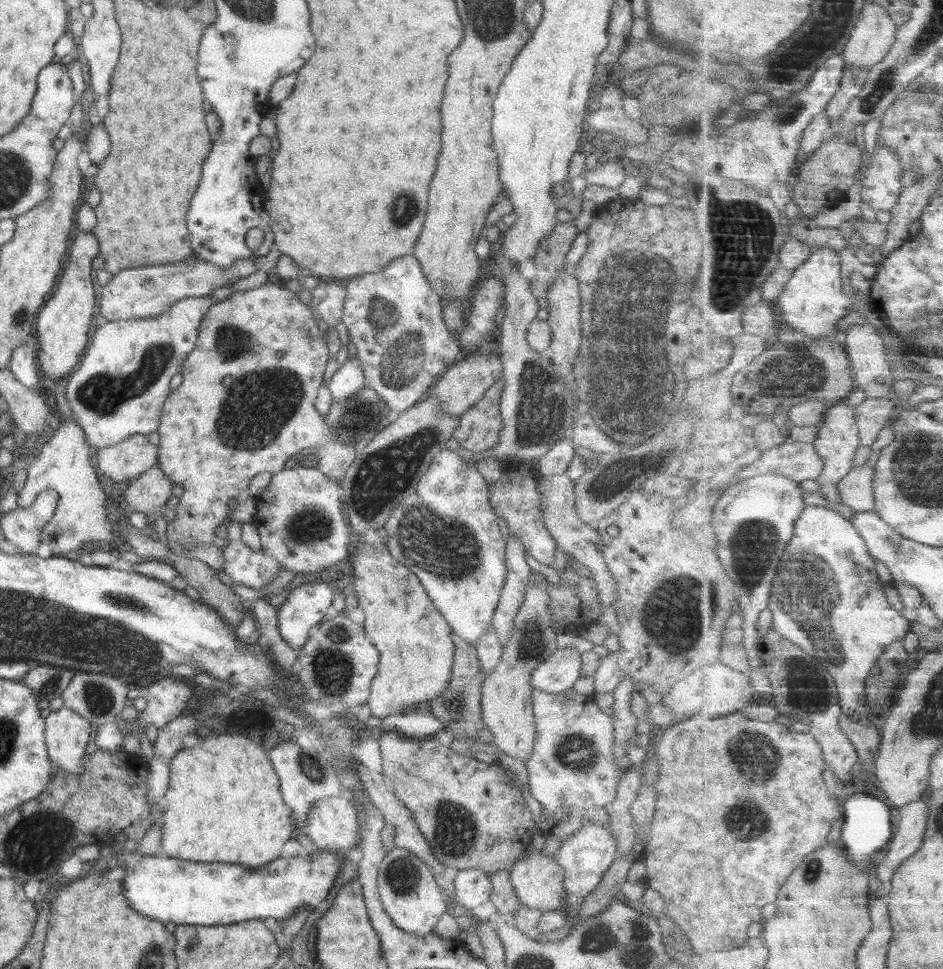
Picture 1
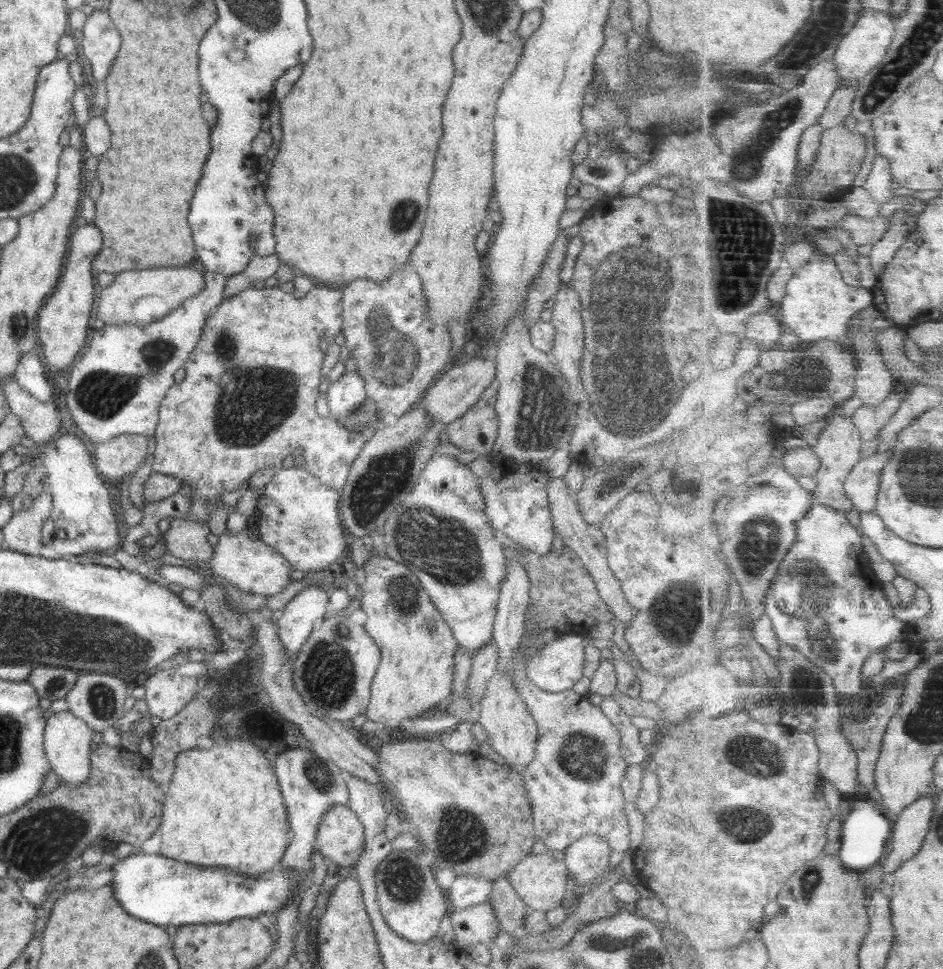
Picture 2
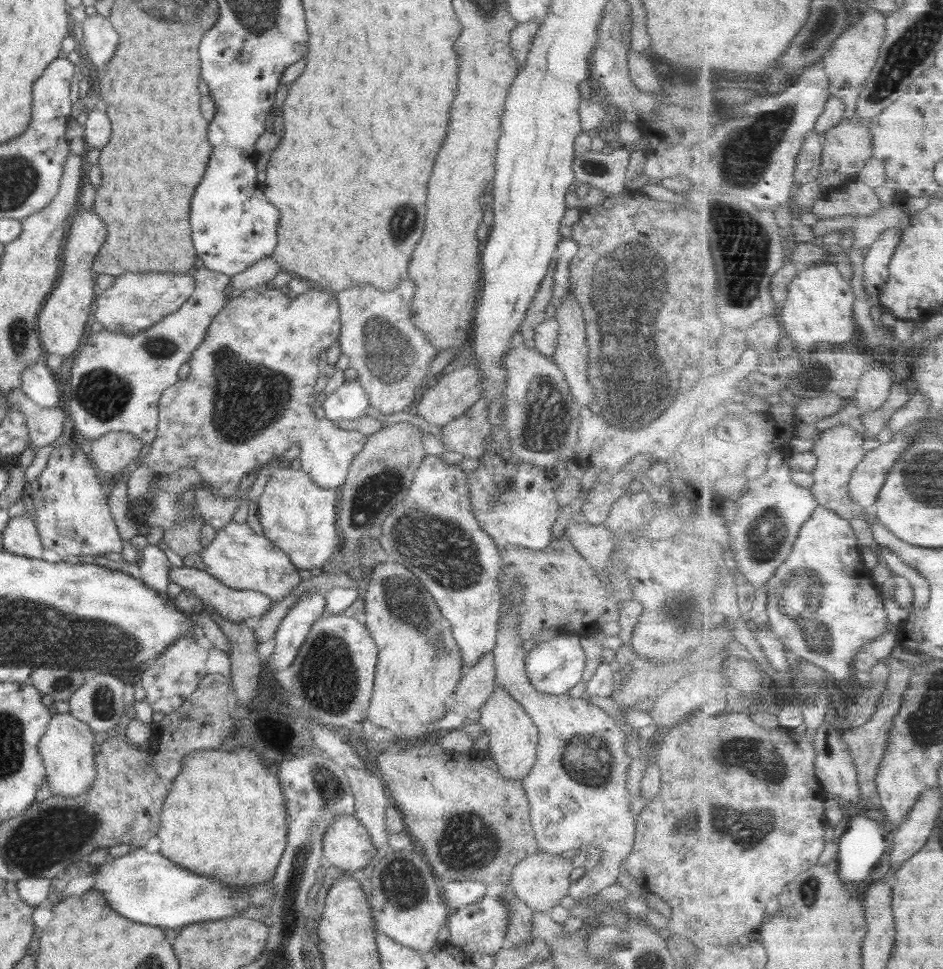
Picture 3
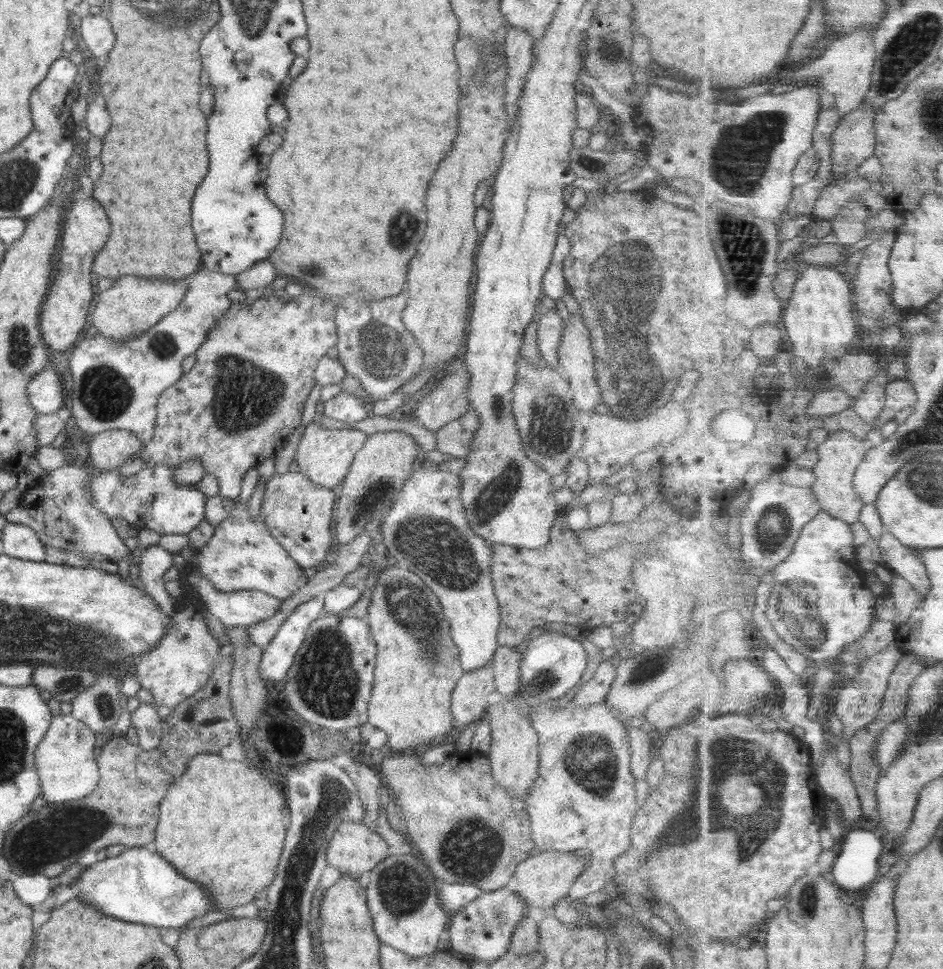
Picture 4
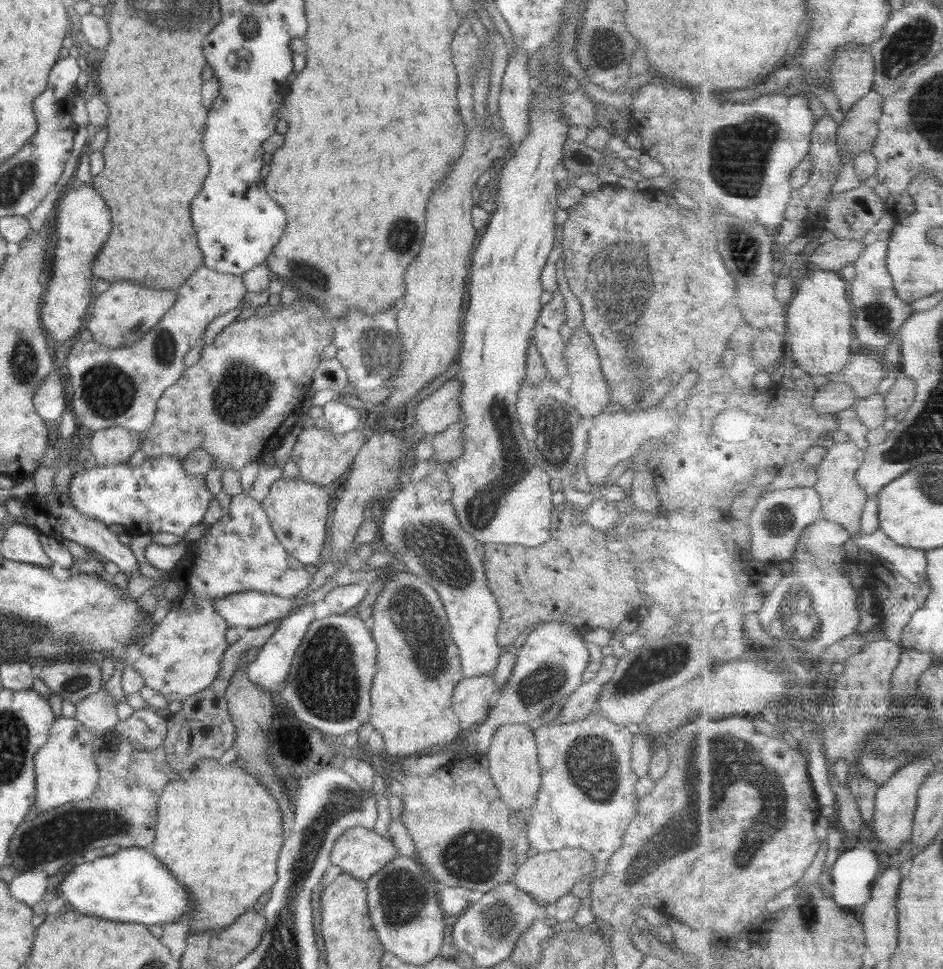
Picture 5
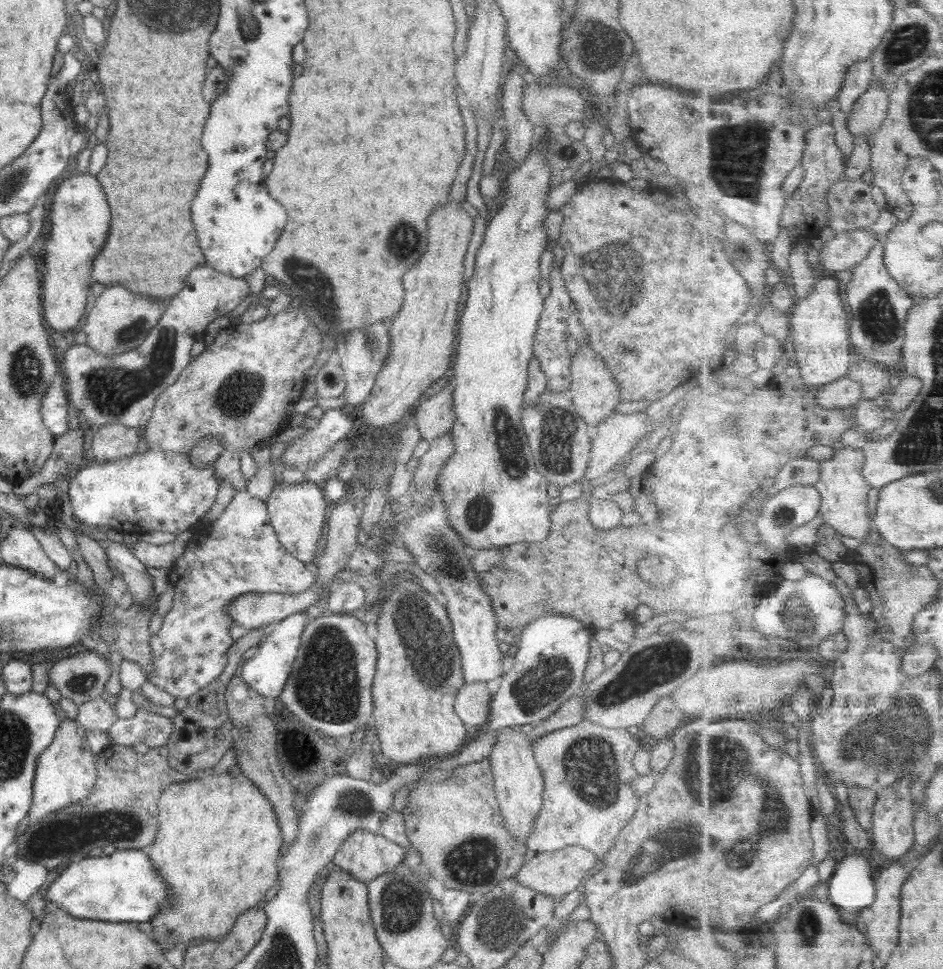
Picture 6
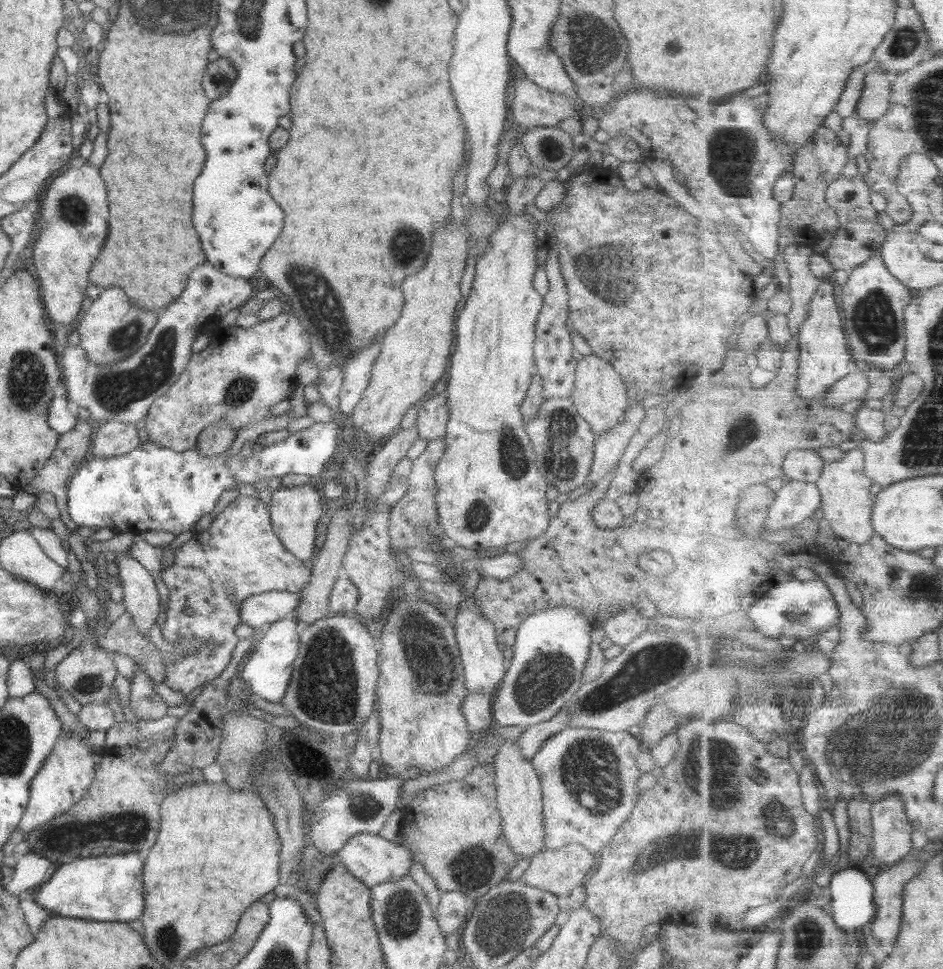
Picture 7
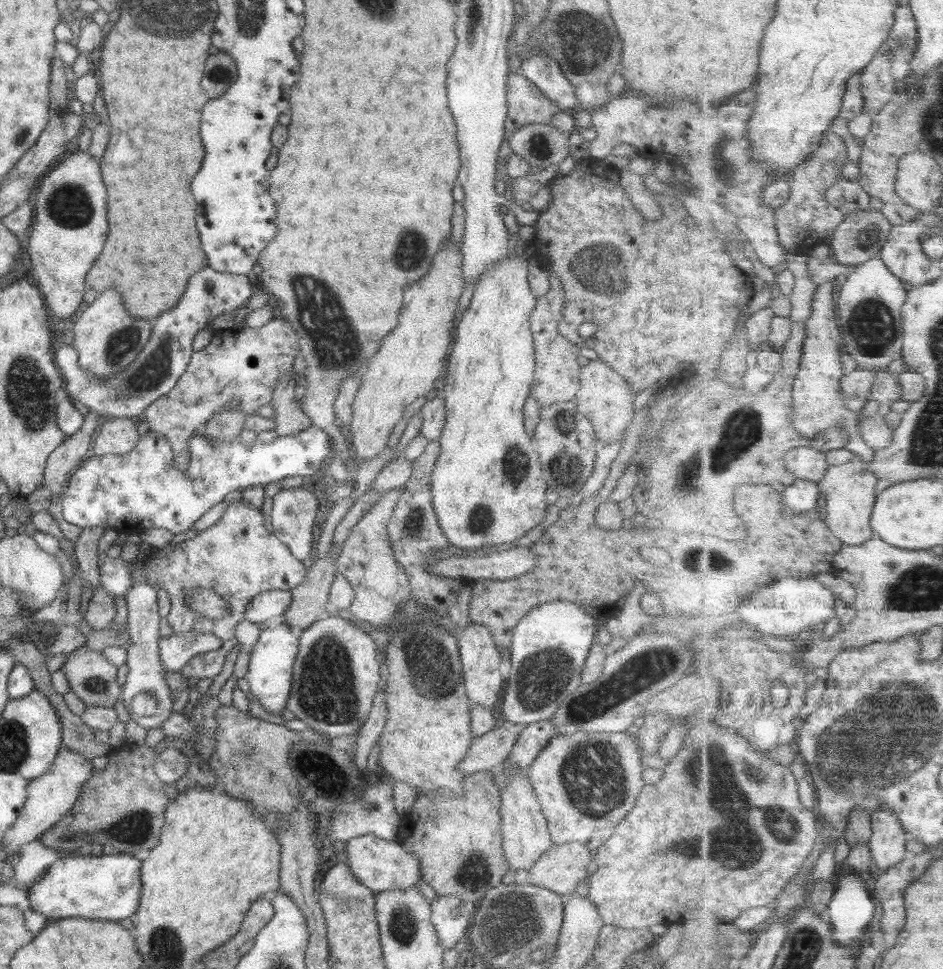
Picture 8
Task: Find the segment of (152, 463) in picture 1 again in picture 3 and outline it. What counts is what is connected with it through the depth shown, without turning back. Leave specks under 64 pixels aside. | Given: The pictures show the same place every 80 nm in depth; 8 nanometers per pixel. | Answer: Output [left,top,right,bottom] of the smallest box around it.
[86,432,143,477]

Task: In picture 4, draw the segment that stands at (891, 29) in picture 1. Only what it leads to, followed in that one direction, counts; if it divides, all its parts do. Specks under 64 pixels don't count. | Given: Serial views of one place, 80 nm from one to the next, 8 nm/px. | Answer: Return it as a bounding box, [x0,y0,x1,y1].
[795,29,877,117]

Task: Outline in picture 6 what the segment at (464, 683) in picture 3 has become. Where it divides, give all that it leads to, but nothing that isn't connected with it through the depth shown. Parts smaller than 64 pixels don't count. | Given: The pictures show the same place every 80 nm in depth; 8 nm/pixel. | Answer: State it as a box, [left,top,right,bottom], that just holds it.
[454,683,491,730]

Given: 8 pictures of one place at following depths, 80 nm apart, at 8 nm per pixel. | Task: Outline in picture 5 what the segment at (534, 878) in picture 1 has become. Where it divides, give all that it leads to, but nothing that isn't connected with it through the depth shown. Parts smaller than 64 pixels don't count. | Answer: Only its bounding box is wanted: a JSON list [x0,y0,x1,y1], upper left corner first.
[514,848,594,905]

